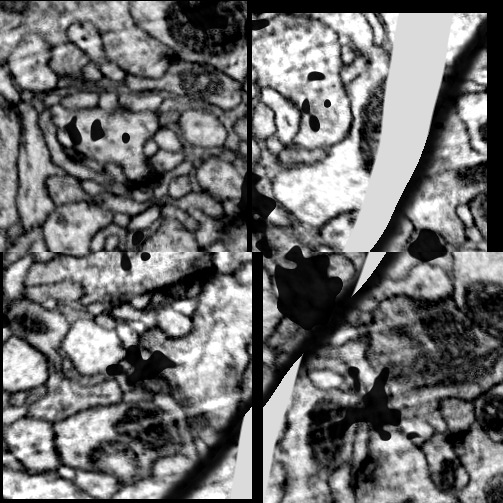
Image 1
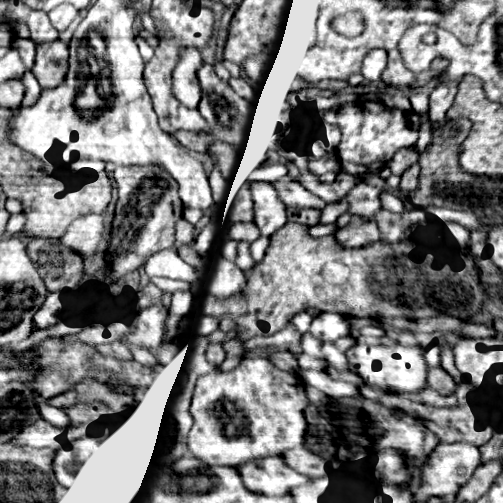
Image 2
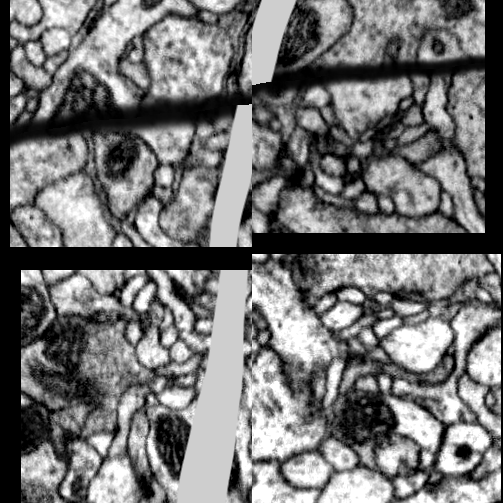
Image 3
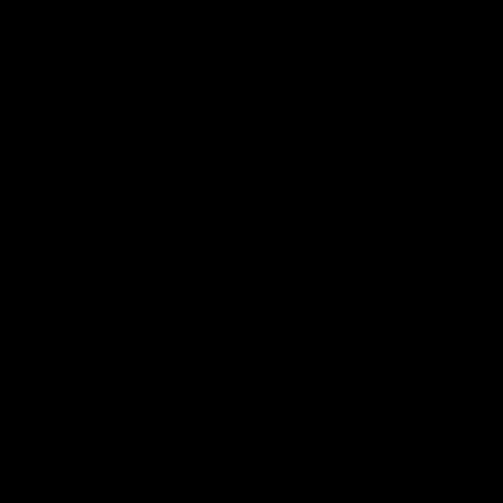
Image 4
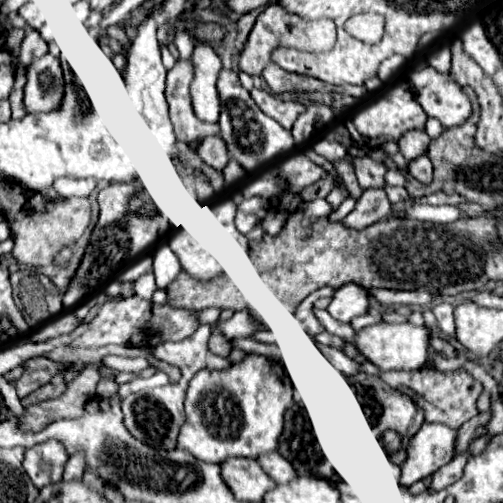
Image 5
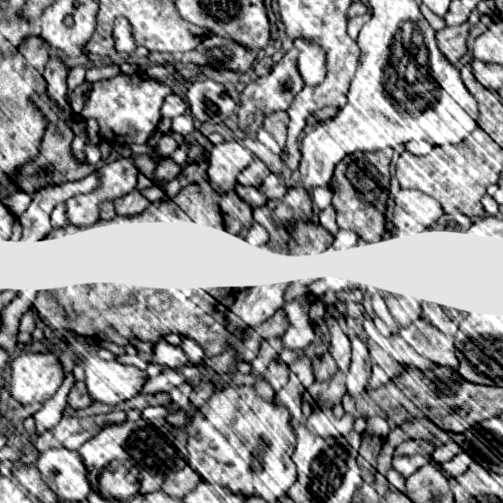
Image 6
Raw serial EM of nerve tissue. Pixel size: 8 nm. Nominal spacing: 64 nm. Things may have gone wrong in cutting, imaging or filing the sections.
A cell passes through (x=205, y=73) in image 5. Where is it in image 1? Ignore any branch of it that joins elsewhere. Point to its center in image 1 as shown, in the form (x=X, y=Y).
(x=286, y=113)

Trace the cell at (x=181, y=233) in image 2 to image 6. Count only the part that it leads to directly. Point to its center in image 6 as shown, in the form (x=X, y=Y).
(x=327, y=217)

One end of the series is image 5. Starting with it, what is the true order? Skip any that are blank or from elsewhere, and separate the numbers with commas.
5, 2, 6, 3, 1

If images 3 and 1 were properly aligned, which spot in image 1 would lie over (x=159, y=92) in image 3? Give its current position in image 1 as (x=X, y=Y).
(x=324, y=84)

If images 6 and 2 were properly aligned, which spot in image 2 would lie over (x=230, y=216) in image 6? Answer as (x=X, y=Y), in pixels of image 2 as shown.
(x=258, y=245)

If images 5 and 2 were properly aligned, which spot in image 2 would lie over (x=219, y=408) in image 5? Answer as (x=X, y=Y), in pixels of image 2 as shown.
(x=226, y=411)

